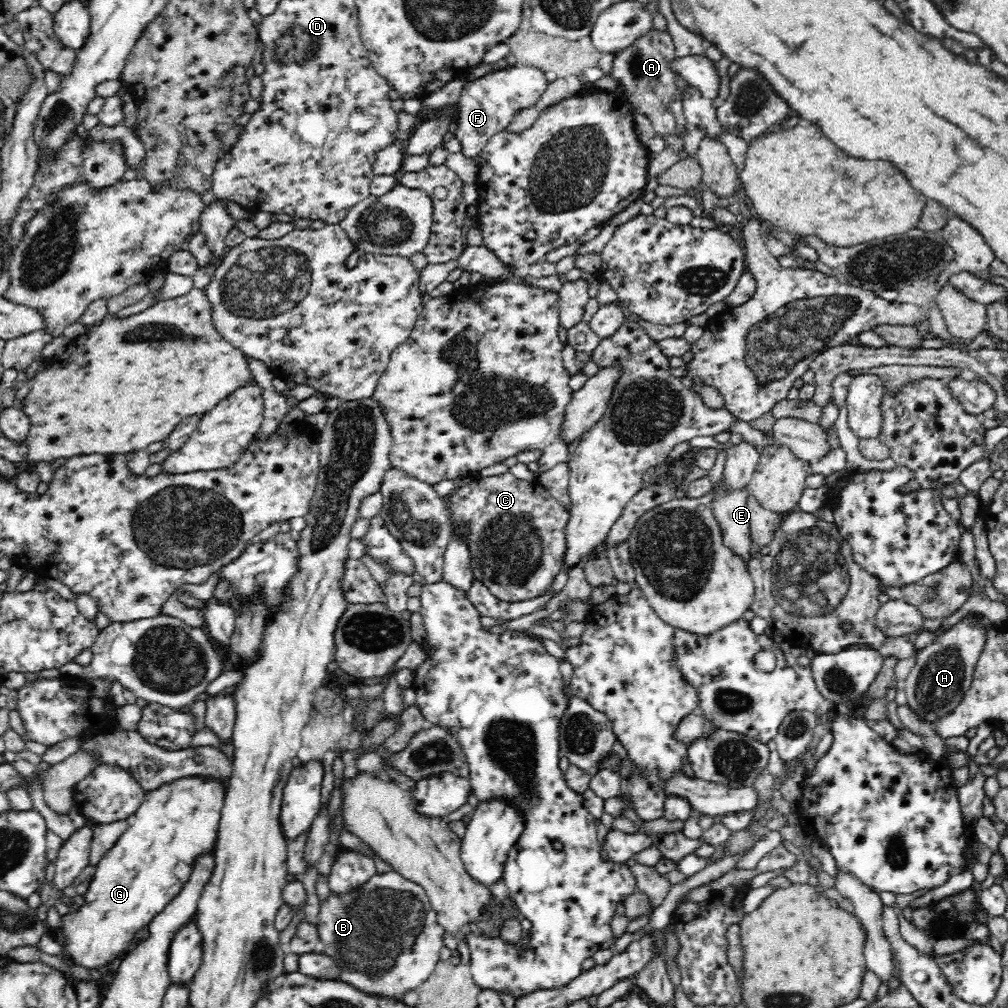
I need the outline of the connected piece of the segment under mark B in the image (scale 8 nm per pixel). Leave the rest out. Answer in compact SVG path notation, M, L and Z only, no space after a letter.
M390 869L382 874L374 873L365 884L348 889L346 893L331 889L324 900L318 898L316 920L319 952L330 958L334 967L338 968L338 974L332 979L383 1002L402 1002L404 996L412 990L416 992L433 975L438 961L442 960L438 954L444 945L442 938L446 930L430 907L426 892Z

